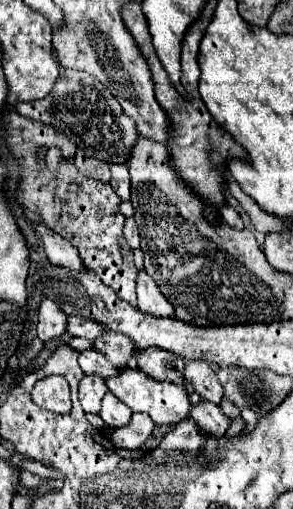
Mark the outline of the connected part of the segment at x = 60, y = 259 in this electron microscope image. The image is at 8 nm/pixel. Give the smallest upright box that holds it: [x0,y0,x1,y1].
[33,224,83,272]

